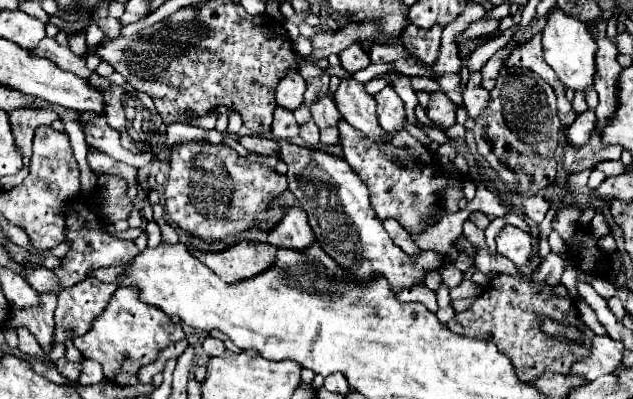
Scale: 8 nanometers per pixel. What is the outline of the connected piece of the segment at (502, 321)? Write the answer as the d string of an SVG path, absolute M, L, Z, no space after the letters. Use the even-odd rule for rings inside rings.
M549 252L543 258L539 270L533 272L527 280L523 280L521 276L515 278L509 274L499 274L485 286L483 294L473 302L473 306L469 310L453 316L453 320L447 324L449 330L453 330L455 334L461 334L461 336L469 336L469 338L487 336L503 354L507 354L513 360L517 376L525 382L531 382L531 380L535 382L545 372L569 374L571 364L589 356L593 330L589 330L583 324L573 300L561 298L553 292L553 288L561 281L563 270L565 270L563 258L559 254ZM541 306L551 306L553 320L565 320L565 324L573 324L573 326L581 328L581 332L585 332L587 346L565 348L565 344L549 344L549 340L545 340L545 336L541 336L541 332L537 328L537 316L545 314L545 308L541 308Z

